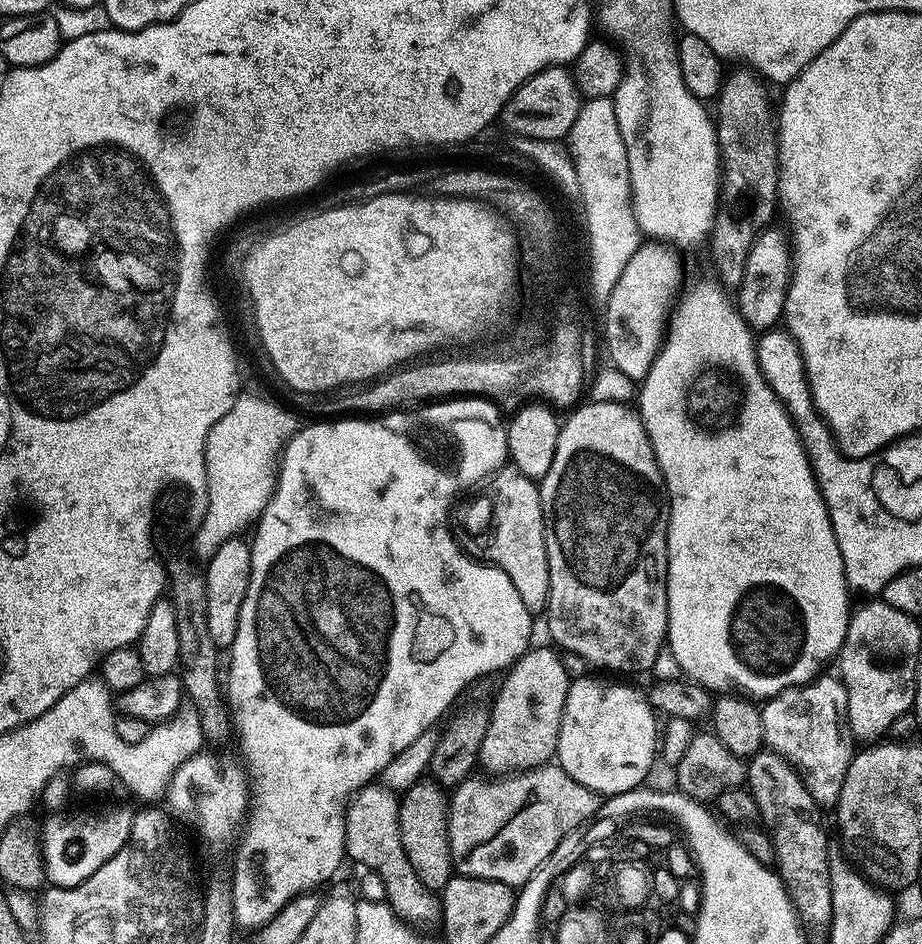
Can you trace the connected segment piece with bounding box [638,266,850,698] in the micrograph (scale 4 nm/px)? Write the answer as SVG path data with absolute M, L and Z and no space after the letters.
M707 266L696 268L689 275L687 273L680 292L684 297L680 296L674 304L677 320L672 318L667 321L666 339L638 388L640 420L644 423L656 455L656 465L664 479L668 510L668 588L724 588L724 574L742 574L742 606L754 606L754 636L786 636L786 640L770 640L768 668L752 668L752 688L747 695L752 698L776 696L782 690L816 679L821 675L823 668L820 667L831 656L833 659L844 644L850 615L850 589L844 573L842 550L838 550L836 527L830 522L828 507L816 484L816 475L812 472L812 463L808 461L808 455L800 441L796 423L766 382L756 357L757 337L744 321L733 297L727 296L727 287L713 269Z

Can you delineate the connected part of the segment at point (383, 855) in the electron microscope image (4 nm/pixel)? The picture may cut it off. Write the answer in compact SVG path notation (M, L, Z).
M373 782L368 784L364 788L360 788L359 791L350 799L347 808L347 814L344 816L344 844L345 844L345 853L350 860L354 860L360 864L361 867L368 869L369 871L379 871L381 868L385 867L388 864L394 863L408 863L409 858L406 856L405 847L402 846L402 836L401 836L401 822L400 822L400 800L392 789L380 782Z

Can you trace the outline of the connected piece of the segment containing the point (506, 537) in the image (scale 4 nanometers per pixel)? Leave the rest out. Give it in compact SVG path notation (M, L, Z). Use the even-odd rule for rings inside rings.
M505 462L497 468L490 480L494 500L494 520L486 546L486 561L500 568L514 582L514 590L526 602L529 612L543 613L550 594L550 566L546 558L544 515L540 501L540 485L524 476L518 466Z

